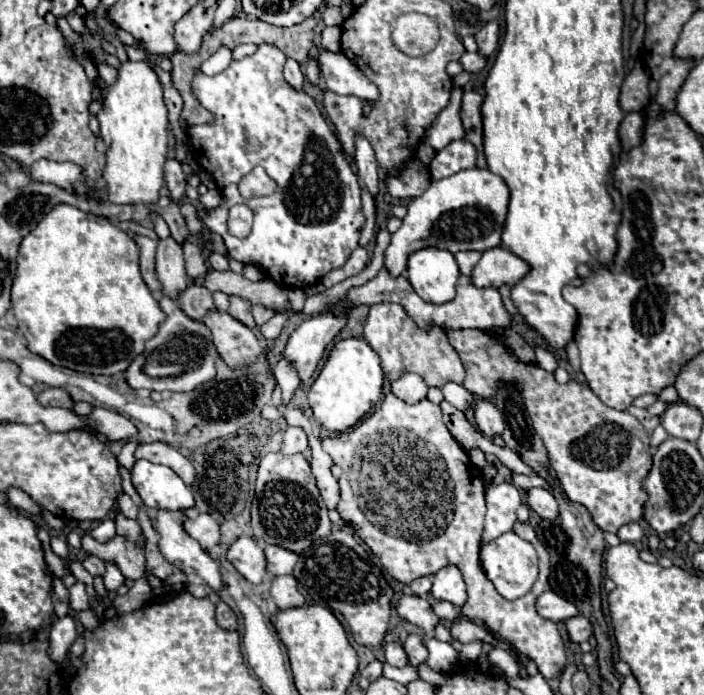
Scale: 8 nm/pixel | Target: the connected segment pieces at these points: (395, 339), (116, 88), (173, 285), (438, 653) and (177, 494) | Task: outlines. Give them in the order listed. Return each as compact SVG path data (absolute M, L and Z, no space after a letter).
M374 304L370 308L370 314L366 318L366 326L364 326L364 340L372 346L372 350L376 350L376 354L382 360L382 372L388 380L398 380L402 374L406 372L414 372L418 374L428 386L444 386L446 382L456 382L462 384L464 382L464 366L456 354L456 350L450 346L446 334L440 328L432 328L430 332L420 330L414 320L404 312L404 308L400 304Z
M146 60L122 62L118 68L118 78L108 86L102 108L96 116L100 122L100 136L106 146L104 178L108 182L108 200L112 204L156 204L158 192L164 186L164 162L168 154L168 110L162 98L162 84L154 68Z
M172 236L158 242L156 252L156 274L162 282L164 296L178 298L180 290L188 286L188 276L184 270L184 256L182 256L182 244L178 244Z
M428 638L426 640L426 648L430 652L426 664L434 670L434 672L452 672L454 666L458 664L458 652L454 650L452 644L448 642L440 642L436 638Z
M138 460L132 468L132 484L148 508L174 512L194 506L190 488L172 468L164 464Z

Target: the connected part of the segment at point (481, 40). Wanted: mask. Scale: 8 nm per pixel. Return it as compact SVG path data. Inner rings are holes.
M488 22L484 28L476 32L476 42L478 42L478 52L484 56L490 56L496 52L498 42L500 42L500 24L498 22Z

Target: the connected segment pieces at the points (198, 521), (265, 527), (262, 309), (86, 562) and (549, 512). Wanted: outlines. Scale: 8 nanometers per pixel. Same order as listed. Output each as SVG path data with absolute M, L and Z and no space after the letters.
M196 514L188 520L184 520L182 526L204 548L212 548L220 542L220 524L210 514Z
M268 452L260 460L258 480L264 482L264 498L252 500L252 532L254 538L264 538L270 544L284 546L294 552L306 550L314 540L332 532L328 508L316 486L316 478L304 454Z
M252 306L252 316L254 316L256 324L264 324L264 322L268 322L274 314L276 314L276 310L268 310L266 306Z
M86 556L86 558L82 560L82 566L84 566L92 576L104 576L104 572L106 572L104 562L102 562L100 558L96 558L96 556Z
M530 488L528 490L528 506L542 518L546 520L556 520L556 514L558 514L558 502L556 498L542 490L542 488Z

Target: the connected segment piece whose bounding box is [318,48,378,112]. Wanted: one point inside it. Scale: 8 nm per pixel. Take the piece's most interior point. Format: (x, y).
(342, 77)

